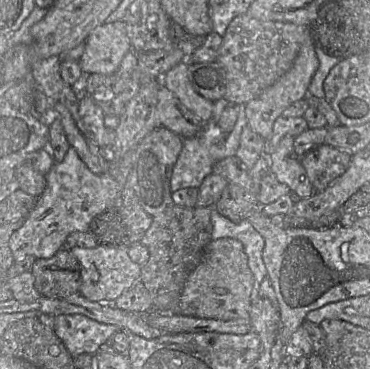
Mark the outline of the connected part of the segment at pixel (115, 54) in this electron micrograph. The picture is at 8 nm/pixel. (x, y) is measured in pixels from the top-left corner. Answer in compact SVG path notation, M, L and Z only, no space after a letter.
M123 20L98 26L84 44L85 50L79 64L85 75L114 73L125 55L131 51L131 42Z

